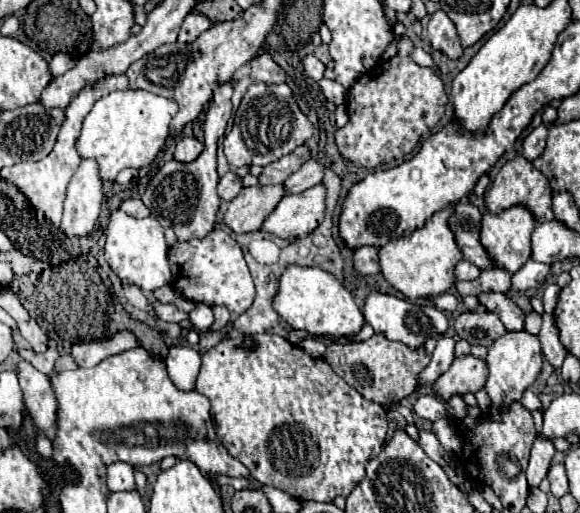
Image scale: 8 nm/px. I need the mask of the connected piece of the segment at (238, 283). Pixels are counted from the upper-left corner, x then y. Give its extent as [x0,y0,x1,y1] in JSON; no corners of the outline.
[168,228,254,316]

